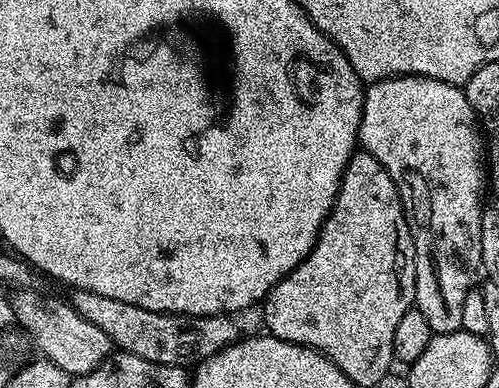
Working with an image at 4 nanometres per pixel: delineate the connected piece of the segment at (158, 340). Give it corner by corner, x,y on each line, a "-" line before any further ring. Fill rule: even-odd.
88,290
70,291
71,307
89,324
101,328
109,336
112,347
124,354
141,356
141,360
153,360
153,364
194,367
232,346
241,337
236,319
230,314
162,314
137,308
137,304
125,304
125,300
113,300
110,296
97,296

